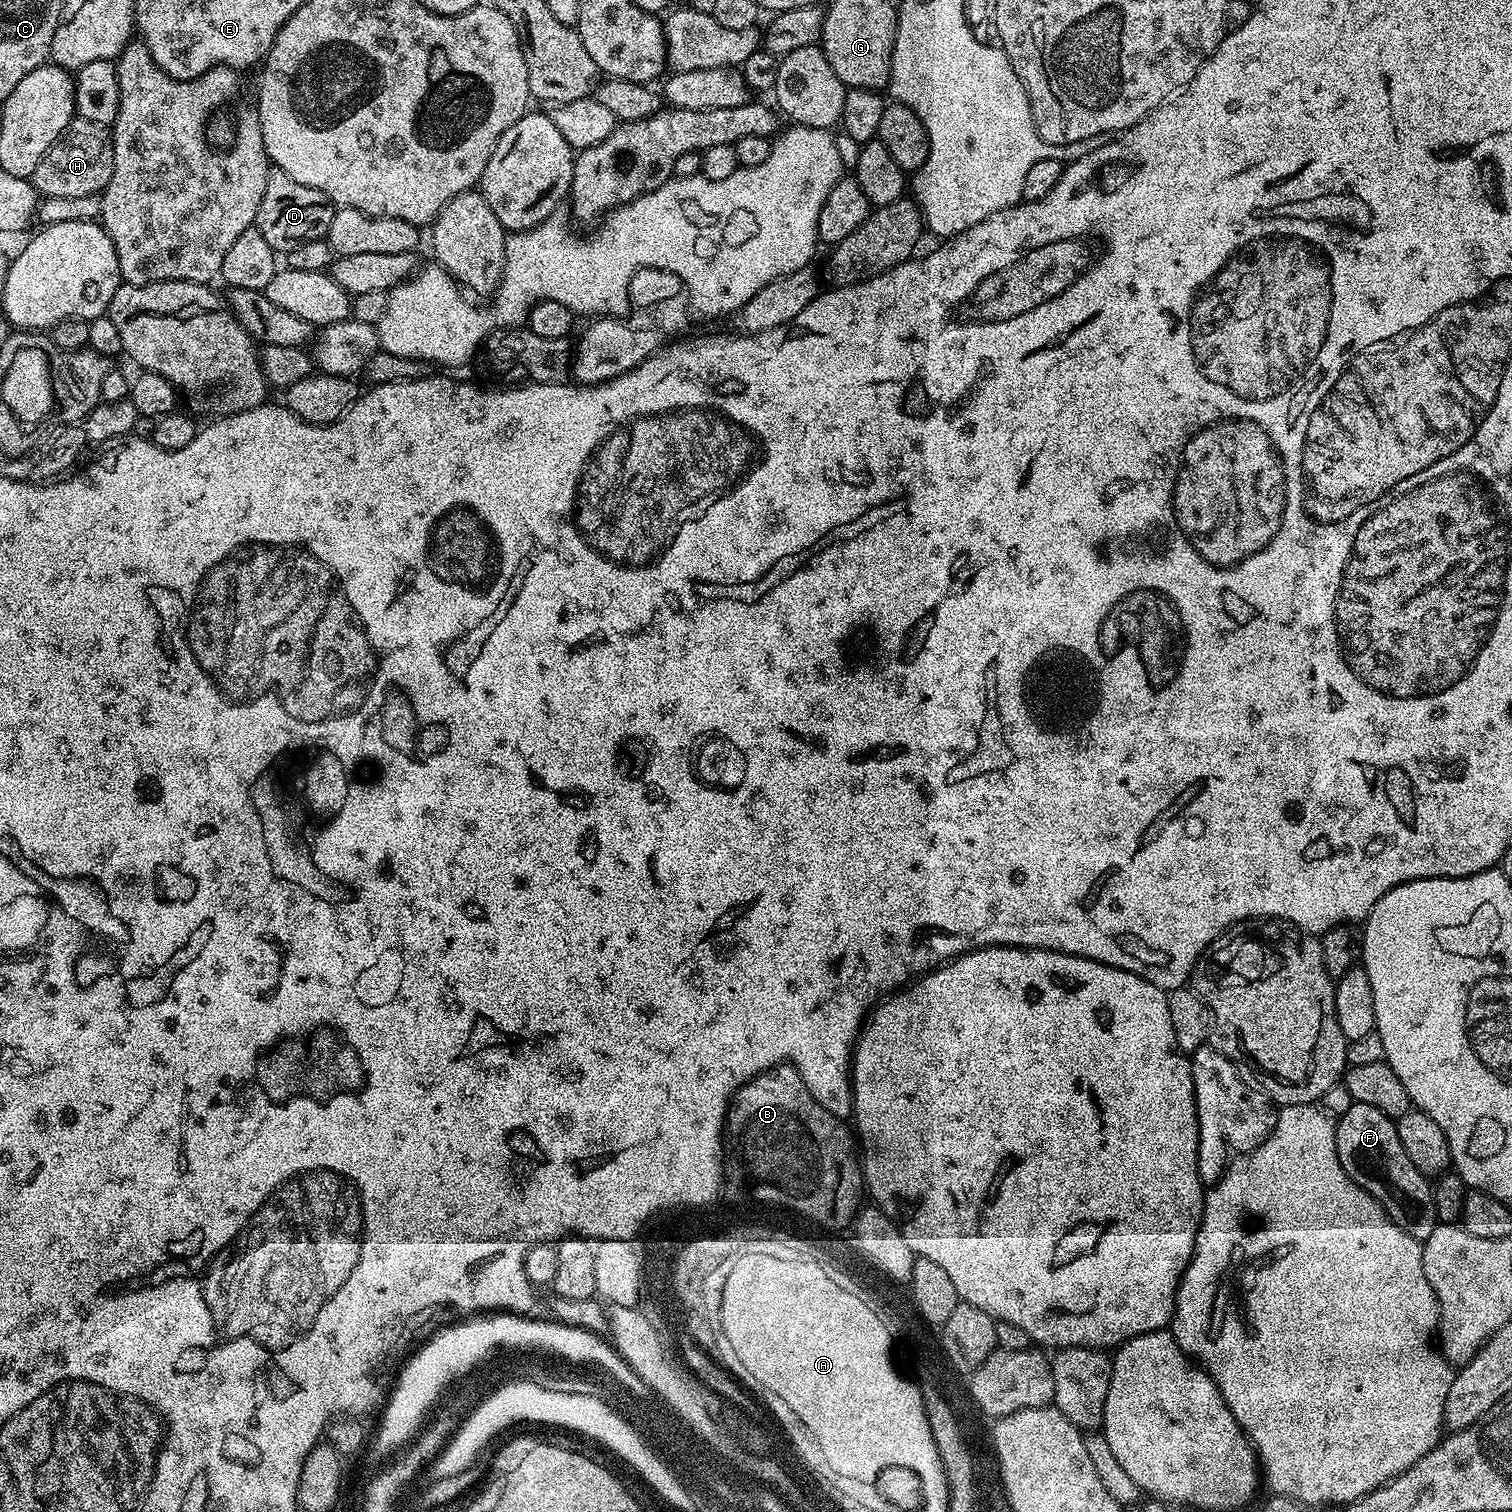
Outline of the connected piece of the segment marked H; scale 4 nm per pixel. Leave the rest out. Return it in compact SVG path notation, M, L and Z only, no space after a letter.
M75 117L38 162L30 178L41 197L78 198L97 195L113 176L113 142L107 125Z

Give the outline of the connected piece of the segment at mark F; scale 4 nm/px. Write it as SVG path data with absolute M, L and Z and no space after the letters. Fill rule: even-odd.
M1353 1103L1349 1110L1336 1120L1336 1145L1338 1162L1354 1183L1362 1186L1380 1203L1390 1219L1417 1242L1430 1238L1437 1226L1433 1185L1429 1177L1406 1158L1402 1142L1398 1142L1396 1120L1374 1110L1374 1106Z

